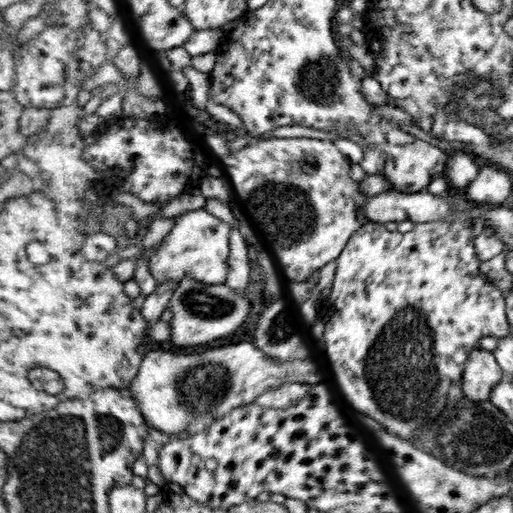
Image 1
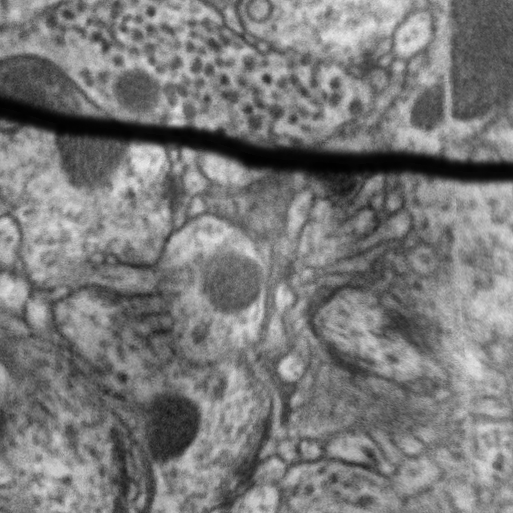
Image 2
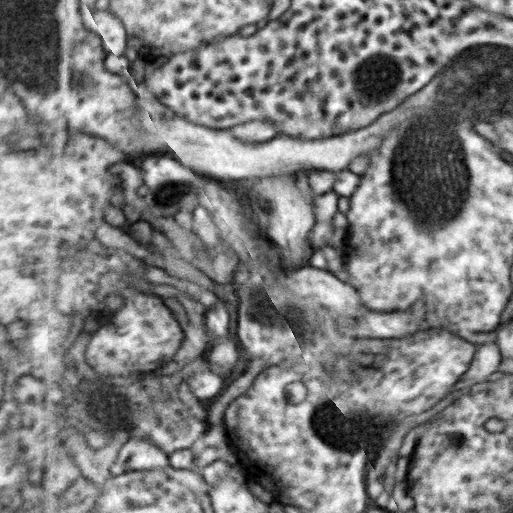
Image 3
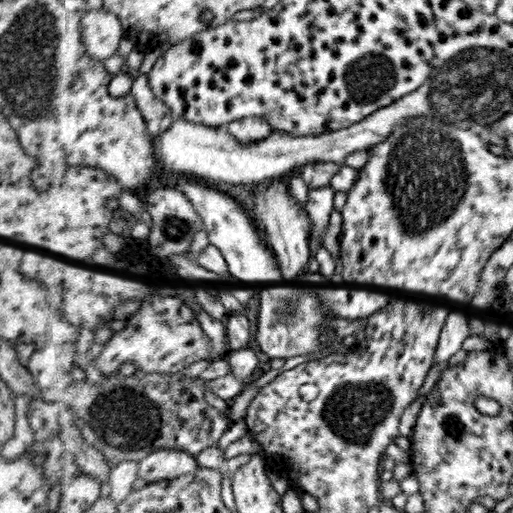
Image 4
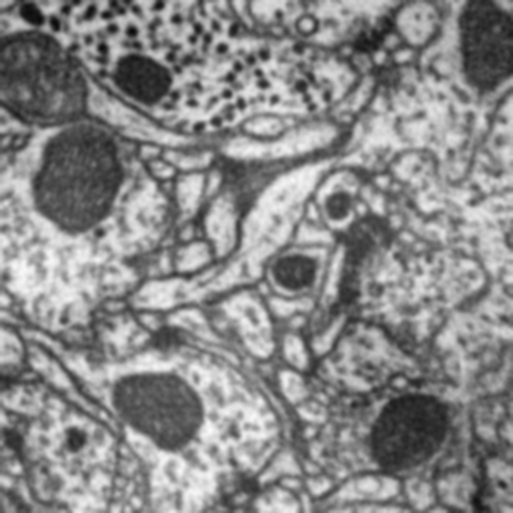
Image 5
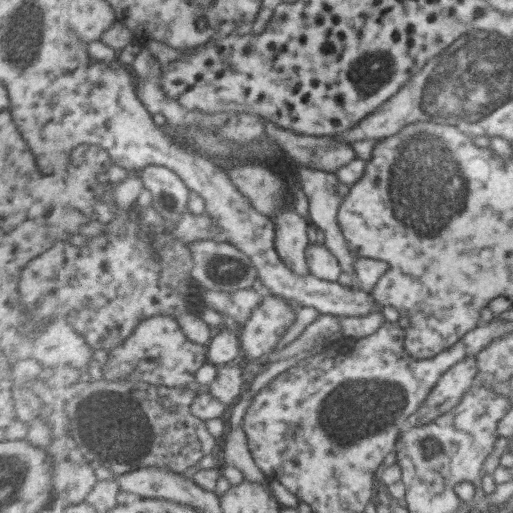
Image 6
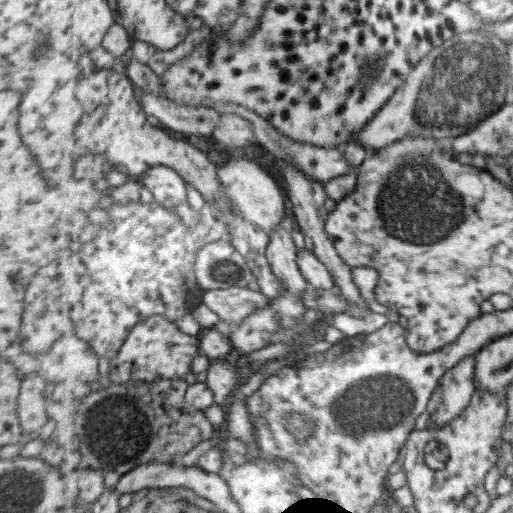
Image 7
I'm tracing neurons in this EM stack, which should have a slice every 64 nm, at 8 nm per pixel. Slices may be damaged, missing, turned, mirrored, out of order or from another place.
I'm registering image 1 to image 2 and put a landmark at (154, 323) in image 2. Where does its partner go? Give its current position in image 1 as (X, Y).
(357, 171)

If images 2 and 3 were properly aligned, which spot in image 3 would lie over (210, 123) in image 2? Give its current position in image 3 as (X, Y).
(302, 106)

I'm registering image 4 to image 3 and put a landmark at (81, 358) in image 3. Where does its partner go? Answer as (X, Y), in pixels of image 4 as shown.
(93, 372)

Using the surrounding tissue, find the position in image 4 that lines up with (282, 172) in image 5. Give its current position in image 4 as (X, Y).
(227, 193)

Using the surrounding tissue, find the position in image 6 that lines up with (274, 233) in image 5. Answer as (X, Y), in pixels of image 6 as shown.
(237, 234)

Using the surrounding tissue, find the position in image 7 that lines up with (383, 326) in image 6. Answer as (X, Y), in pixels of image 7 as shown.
(385, 324)

